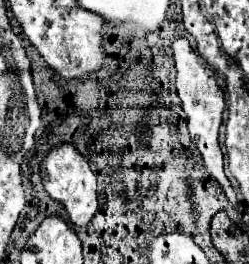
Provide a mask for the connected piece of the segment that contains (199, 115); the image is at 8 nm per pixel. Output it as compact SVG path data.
M177 38L173 42L173 54L175 54L175 64L177 64L177 94L183 102L183 110L189 118L189 122L187 122L189 134L205 160L205 168L207 168L207 164L221 166L223 154L221 154L217 140L219 140L219 126L221 126L223 110L225 110L223 90L217 84L213 70L209 70L209 66L205 66L203 58L193 52L193 48L189 46L189 42L185 38Z

